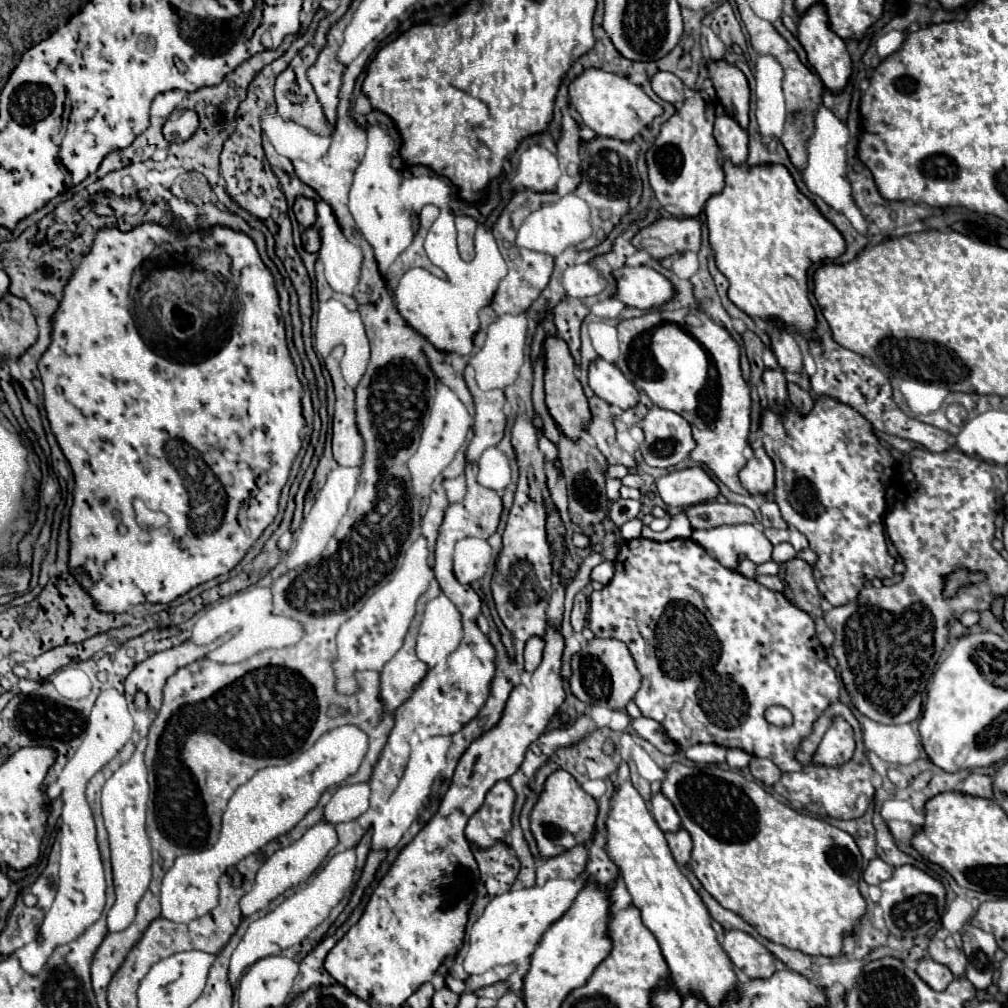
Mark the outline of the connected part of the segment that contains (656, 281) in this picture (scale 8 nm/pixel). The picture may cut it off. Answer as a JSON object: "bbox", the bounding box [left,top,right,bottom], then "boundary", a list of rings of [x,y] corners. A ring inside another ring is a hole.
{"bbox":[613,267,675,307],"boundary":[[[621,267],[613,271],[617,281],[615,297],[629,307],[659,307],[675,295],[673,285],[651,267]]]}

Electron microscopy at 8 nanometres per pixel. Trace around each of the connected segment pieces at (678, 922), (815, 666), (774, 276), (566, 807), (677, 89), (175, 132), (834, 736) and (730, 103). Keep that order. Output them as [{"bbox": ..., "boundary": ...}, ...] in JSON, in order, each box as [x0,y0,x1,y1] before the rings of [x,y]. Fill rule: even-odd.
[{"bbox":[605,763,735,1007],"boundary":[[[621,763],[617,769],[617,791],[611,797],[611,809],[605,825],[605,851],[619,867],[627,891],[633,897],[633,905],[641,911],[645,927],[657,937],[675,987],[681,995],[693,993],[703,997],[709,1007],[717,1007],[725,995],[735,991],[735,971],[723,947],[717,943],[707,907],[677,867],[665,841],[665,833],[659,829],[647,809],[647,803],[633,787],[627,763]]]},{"bbox":[589,537,839,771],"boundary":[[[639,537],[639,539],[623,541],[623,545],[617,553],[617,559],[615,559],[613,579],[601,591],[593,591],[589,597],[589,627],[595,633],[595,637],[615,637],[615,639],[621,639],[629,647],[629,651],[635,659],[635,665],[643,677],[641,689],[635,695],[635,703],[645,717],[651,717],[663,725],[665,741],[673,743],[677,747],[677,753],[683,753],[685,749],[689,749],[697,743],[717,743],[721,747],[737,747],[737,749],[747,751],[749,755],[771,759],[781,771],[801,771],[803,765],[797,763],[797,759],[793,757],[795,749],[799,747],[801,739],[811,731],[815,719],[823,713],[823,709],[827,709],[831,703],[839,701],[839,681],[837,681],[835,671],[827,665],[825,649],[815,635],[813,619],[805,611],[791,605],[783,593],[771,591],[771,589],[763,587],[761,583],[743,577],[737,571],[723,567],[701,545],[697,545],[691,539],[671,539],[665,543],[659,543],[659,541]],[[771,705],[787,707],[793,713],[793,725],[789,725],[789,727],[771,725],[765,719],[765,709]]]},{"bbox":[705,157,845,333],"boundary":[[[723,157],[723,171],[727,177],[725,189],[707,199],[705,213],[709,243],[715,253],[717,267],[729,279],[729,299],[749,317],[759,315],[765,321],[777,317],[787,327],[795,325],[801,333],[811,333],[815,327],[815,311],[809,303],[807,269],[811,263],[839,257],[845,251],[845,239],[841,239],[839,229],[819,213],[815,203],[799,191],[785,165],[733,165],[727,157]]]},{"bbox":[529,769,597,859],"boundary":[[[563,769],[553,771],[547,777],[545,787],[529,817],[531,833],[537,841],[541,859],[557,857],[563,851],[567,851],[579,843],[585,843],[593,835],[595,817],[597,817],[597,803],[589,793],[583,791],[583,787],[577,783],[577,779]]]},{"bbox":[651,71,685,107],"boundary":[[[657,71],[651,79],[651,87],[653,91],[663,99],[673,103],[675,107],[681,105],[685,101],[685,87],[681,83],[681,79],[673,73],[665,73],[665,71]]]},{"bbox":[163,109,199,143],"boundary":[[[185,109],[185,111],[181,111],[181,115],[177,119],[167,121],[163,125],[163,135],[165,135],[165,139],[169,143],[173,143],[173,141],[175,143],[181,143],[181,141],[189,139],[195,133],[197,127],[199,127],[197,113],[191,111],[191,109]]]},{"bbox":[811,717,855,765],"boundary":[[[833,717],[831,727],[823,735],[823,741],[819,743],[819,751],[813,757],[811,765],[843,765],[853,757],[855,739],[853,729],[843,717]]]},{"bbox":[707,59,749,125],"boundary":[[[725,59],[707,63],[709,77],[717,91],[717,99],[725,105],[727,113],[733,115],[739,125],[749,125],[749,83],[743,71]]]}]

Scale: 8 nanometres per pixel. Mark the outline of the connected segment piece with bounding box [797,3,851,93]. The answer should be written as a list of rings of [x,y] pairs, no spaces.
[[[815,3],[805,13],[801,13],[797,39],[805,47],[809,63],[819,73],[823,85],[827,89],[831,89],[833,93],[839,93],[845,87],[845,83],[847,83],[847,79],[851,75],[851,57],[849,57],[849,51],[847,51],[847,43],[835,31],[831,31],[829,15],[827,15],[827,9],[825,9],[823,3]]]

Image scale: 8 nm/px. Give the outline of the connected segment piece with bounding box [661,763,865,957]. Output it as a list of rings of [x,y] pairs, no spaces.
[[[671,763],[665,769],[665,779],[661,783],[661,793],[673,803],[677,815],[681,817],[681,825],[683,829],[689,831],[691,839],[693,839],[693,853],[691,853],[691,861],[689,867],[693,869],[695,877],[701,881],[701,885],[711,893],[713,899],[717,899],[725,909],[737,913],[739,917],[743,917],[747,923],[751,923],[759,935],[767,937],[773,943],[781,943],[789,949],[799,949],[807,955],[825,955],[825,957],[839,957],[841,955],[841,939],[843,939],[843,931],[849,929],[853,931],[859,917],[865,913],[865,899],[859,893],[859,877],[863,871],[863,857],[859,853],[857,843],[853,841],[853,837],[833,825],[829,825],[825,819],[819,817],[811,817],[811,815],[803,815],[793,811],[789,805],[777,801],[771,793],[767,793],[761,785],[757,785],[755,781],[747,781],[741,773],[737,771],[725,771],[717,765],[683,765],[683,763]]]

